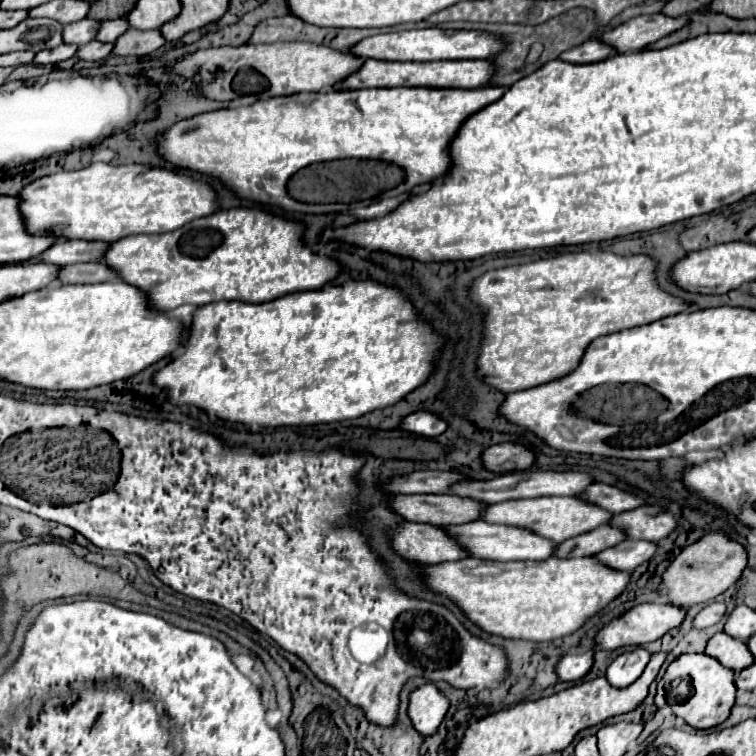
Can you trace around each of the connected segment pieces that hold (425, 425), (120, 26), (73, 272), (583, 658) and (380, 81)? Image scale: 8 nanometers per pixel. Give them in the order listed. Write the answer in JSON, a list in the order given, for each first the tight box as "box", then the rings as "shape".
[{"box":[399,412,447,438],"shape":[[[413,412],[401,420],[399,428],[423,438],[435,438],[447,430],[447,424],[431,412]]]},{"box":[95,18,129,42],"shape":[[[125,18],[105,20],[105,22],[99,24],[95,40],[99,40],[99,42],[115,42],[127,28],[129,28],[129,24],[125,22]]]},{"box":[57,262,117,284],"shape":[[[101,262],[71,264],[71,266],[63,266],[57,272],[59,284],[95,284],[95,282],[111,282],[111,280],[117,280],[117,274]]]},{"box":[555,650,593,682],"shape":[[[593,650],[587,652],[587,654],[579,654],[579,656],[565,654],[557,662],[555,674],[563,682],[567,682],[567,680],[579,680],[579,678],[583,678],[589,672],[591,666],[593,666]]]},{"box":[337,60,493,90],"shape":[[[365,60],[361,70],[349,74],[337,84],[341,90],[357,88],[397,88],[397,86],[421,86],[421,88],[479,88],[489,82],[493,66],[487,60],[441,60],[441,62],[383,62]]]}]

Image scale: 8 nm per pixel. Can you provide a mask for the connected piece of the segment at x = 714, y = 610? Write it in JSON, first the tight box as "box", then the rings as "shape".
{"box":[693,602,725,628],"shape":[[[711,602],[707,604],[693,620],[693,628],[709,628],[721,620],[725,614],[725,604],[723,602]]]}

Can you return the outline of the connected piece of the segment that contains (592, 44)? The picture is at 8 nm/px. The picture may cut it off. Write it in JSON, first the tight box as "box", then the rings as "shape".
{"box":[559,38,613,64],"shape":[[[593,38],[593,40],[585,40],[583,44],[575,46],[573,50],[565,50],[565,54],[561,54],[559,60],[571,62],[571,64],[593,64],[593,62],[601,62],[601,60],[609,58],[611,54],[613,54],[613,48],[609,48],[601,40]]]}

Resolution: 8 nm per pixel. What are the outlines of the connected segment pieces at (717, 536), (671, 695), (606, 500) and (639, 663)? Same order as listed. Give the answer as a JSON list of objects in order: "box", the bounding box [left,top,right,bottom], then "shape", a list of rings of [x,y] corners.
[{"box":[661,532,747,608],"shape":[[[709,532],[695,544],[687,546],[663,572],[661,582],[667,590],[667,602],[677,608],[689,608],[693,604],[709,602],[733,586],[743,568],[747,566],[747,554],[741,544],[731,542],[723,532]]]},{"box":[655,654,735,730],"shape":[[[683,654],[669,664],[663,678],[657,682],[655,706],[671,708],[675,716],[681,716],[689,726],[707,730],[721,724],[735,704],[735,676],[733,670],[725,670],[715,658],[707,654]]]},{"box":[579,484,643,514],"shape":[[[591,484],[587,486],[579,498],[587,504],[599,506],[611,514],[619,514],[631,508],[637,508],[643,504],[643,500],[639,496],[635,496],[633,492],[623,492],[615,486],[607,486],[607,484]]]},{"box":[607,646,651,688],"shape":[[[641,646],[631,650],[631,652],[623,652],[621,656],[617,656],[607,668],[609,684],[615,688],[625,688],[631,682],[635,682],[643,674],[643,670],[649,662],[649,656],[651,654]]]}]

